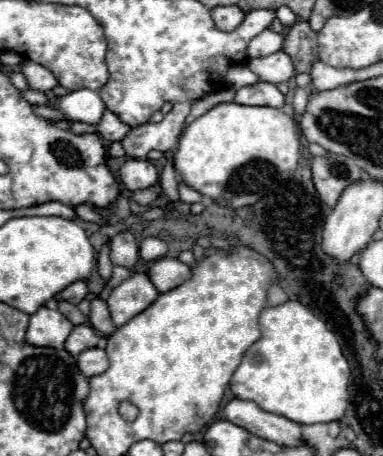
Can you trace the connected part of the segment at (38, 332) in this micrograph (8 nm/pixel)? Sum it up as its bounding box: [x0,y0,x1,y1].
[26,307,74,349]

